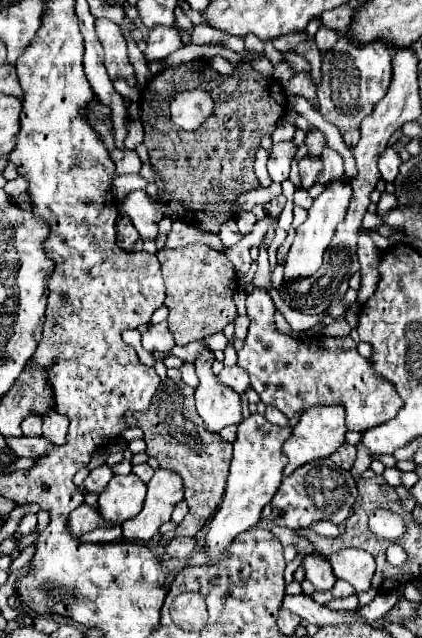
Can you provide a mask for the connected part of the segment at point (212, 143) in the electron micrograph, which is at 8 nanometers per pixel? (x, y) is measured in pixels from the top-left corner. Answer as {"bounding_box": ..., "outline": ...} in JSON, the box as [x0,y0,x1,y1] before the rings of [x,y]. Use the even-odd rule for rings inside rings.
{"bounding_box":[141,61,287,233],"outline":[[[191,61],[179,67],[169,67],[163,69],[159,75],[155,75],[147,87],[143,89],[141,95],[141,121],[145,127],[145,147],[149,149],[149,161],[151,165],[157,169],[159,177],[163,179],[163,193],[159,197],[159,201],[163,205],[169,203],[177,203],[183,209],[187,209],[193,215],[187,213],[173,213],[171,221],[187,221],[187,223],[203,223],[205,231],[209,233],[217,233],[223,221],[213,221],[213,209],[215,205],[221,203],[233,203],[239,195],[253,191],[259,187],[259,181],[255,177],[253,171],[253,161],[255,161],[255,153],[259,147],[259,141],[263,135],[271,135],[277,127],[277,121],[285,115],[287,109],[287,99],[283,95],[283,89],[277,81],[271,81],[263,75],[259,75],[251,65],[239,65],[235,69],[235,75],[231,77],[223,77],[219,73],[215,73],[209,65],[205,65],[203,61]],[[185,89],[203,89],[209,91],[213,101],[215,101],[215,113],[193,133],[187,133],[183,129],[179,129],[171,117],[169,117],[169,103],[173,99],[175,93],[185,91]]]}

